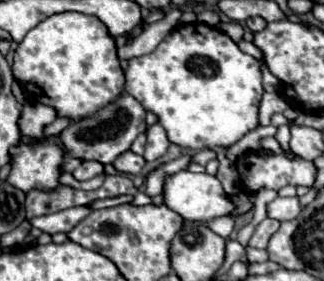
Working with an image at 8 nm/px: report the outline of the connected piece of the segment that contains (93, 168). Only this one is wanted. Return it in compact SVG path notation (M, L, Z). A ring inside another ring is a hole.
M83 161L75 171L73 171L73 177L79 179L79 181L87 181L95 175L101 175L103 173L103 165L99 161Z

